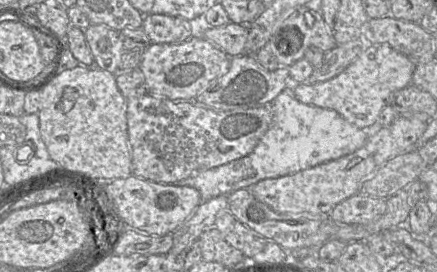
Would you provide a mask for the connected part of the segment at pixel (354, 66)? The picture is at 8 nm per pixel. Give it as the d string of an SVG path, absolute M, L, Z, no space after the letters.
M366 44L360 55L340 74L321 83L293 84L294 95L301 103L333 109L356 127L371 130L377 127L381 110L389 105L390 96L412 84L416 64L388 44Z

